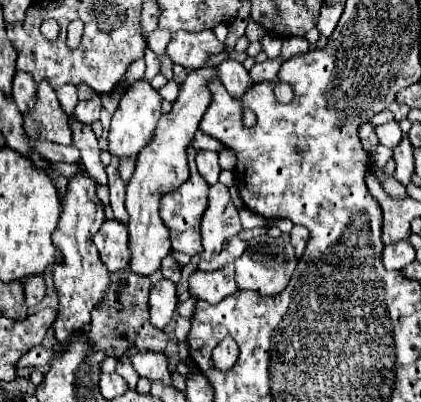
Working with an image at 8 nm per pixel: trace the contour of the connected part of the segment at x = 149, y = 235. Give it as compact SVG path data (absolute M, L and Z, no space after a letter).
M224 52L210 58L208 64L200 70L194 70L188 74L184 84L180 86L178 100L174 102L172 110L168 114L162 114L158 120L158 126L154 130L154 138L150 140L150 146L138 154L136 170L126 186L126 210L130 214L128 230L130 230L130 264L128 270L140 276L150 276L160 268L162 258L166 258L172 252L170 246L170 234L166 230L166 224L160 218L160 192L172 192L184 180L190 176L188 162L186 162L186 146L192 142L194 132L198 130L198 122L204 116L208 104L210 104L210 92L206 88L206 82L216 76L216 66L224 60Z

